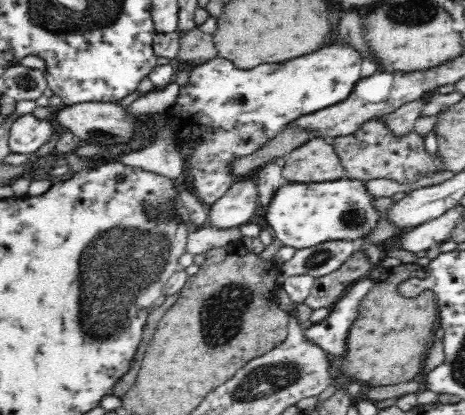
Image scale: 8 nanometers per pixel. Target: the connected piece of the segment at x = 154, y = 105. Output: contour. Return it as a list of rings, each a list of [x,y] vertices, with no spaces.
[[[172,80],[163,90],[154,89],[153,91],[138,96],[132,103],[123,107],[128,115],[139,116],[142,113],[158,113],[172,105],[176,101],[176,95],[180,89],[180,84]]]

